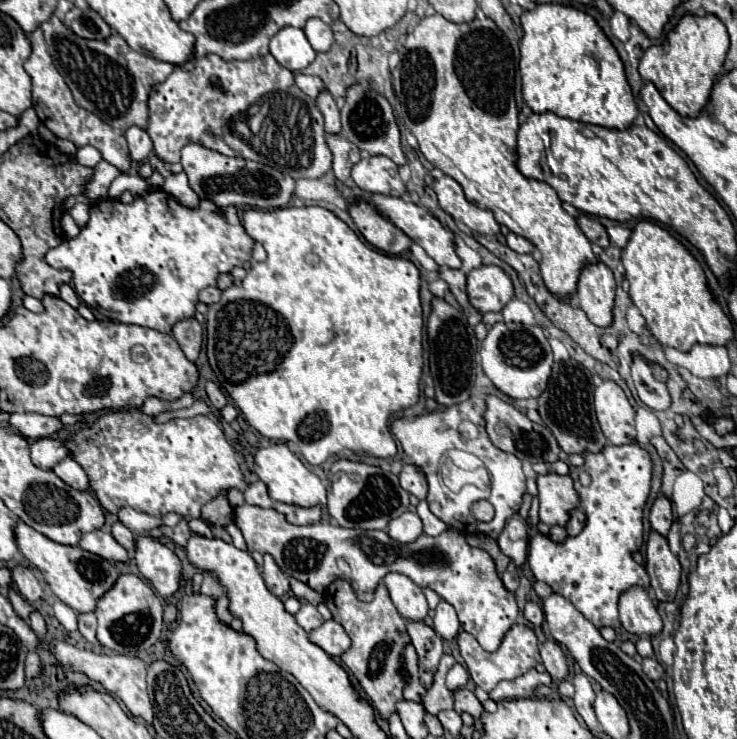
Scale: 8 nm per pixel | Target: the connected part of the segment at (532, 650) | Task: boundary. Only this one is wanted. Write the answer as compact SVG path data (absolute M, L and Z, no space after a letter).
M513 624L509 628L509 632L503 636L503 642L495 652L485 652L479 646L479 642L469 632L463 632L463 630L457 634L457 644L459 644L459 652L469 668L469 674L471 674L475 686L483 688L485 692L491 692L501 680L517 678L541 662L541 654L539 654L541 642L537 640L535 632L525 624Z

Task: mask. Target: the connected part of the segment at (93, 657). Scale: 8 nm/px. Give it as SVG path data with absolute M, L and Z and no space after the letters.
M53 642L53 652L57 660L67 666L69 670L79 670L85 672L89 678L101 682L109 694L119 698L125 708L131 712L131 716L143 718L151 722L151 702L147 696L147 682L145 682L145 662L139 660L137 656L127 656L127 654L95 654L91 650L79 650L67 642Z

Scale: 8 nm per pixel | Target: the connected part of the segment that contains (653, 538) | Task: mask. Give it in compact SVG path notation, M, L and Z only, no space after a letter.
M651 530L647 538L647 574L651 578L651 586L657 592L657 600L673 600L679 588L681 564L679 558L671 552L665 536Z

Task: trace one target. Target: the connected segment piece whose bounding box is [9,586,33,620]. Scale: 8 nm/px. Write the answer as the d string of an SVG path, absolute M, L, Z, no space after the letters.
M9 586L9 592L13 592L13 598L9 598L9 602L13 604L13 608L27 620L27 616L29 616L29 612L33 610L33 606L31 604L27 604L19 594L17 594L17 590L13 588L13 586Z

